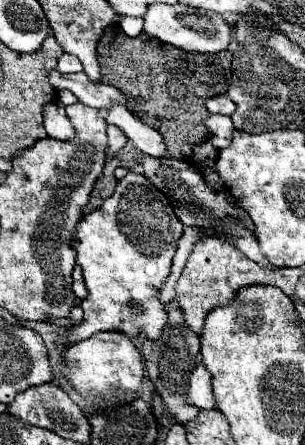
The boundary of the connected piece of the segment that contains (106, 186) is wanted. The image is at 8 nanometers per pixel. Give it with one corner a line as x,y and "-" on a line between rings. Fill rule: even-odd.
113,158
113,160
107,160
107,162
105,162
103,174
97,178
97,182
95,182
95,190
91,192
89,204
81,210
81,216
87,216
89,212
97,210
97,208
103,204
103,200
107,200
107,198
113,194
115,184
117,184
117,178
113,176
113,172
115,172
115,168
117,168
117,166
119,166
117,158

